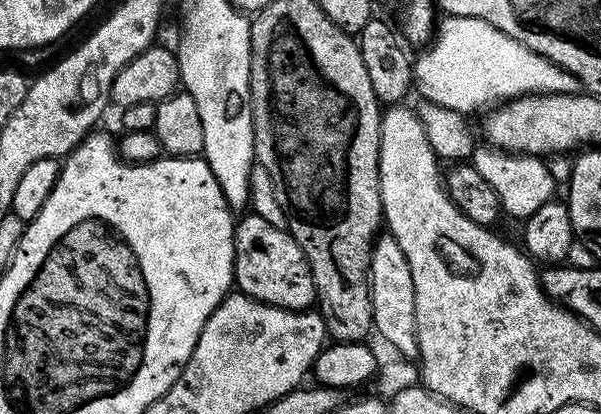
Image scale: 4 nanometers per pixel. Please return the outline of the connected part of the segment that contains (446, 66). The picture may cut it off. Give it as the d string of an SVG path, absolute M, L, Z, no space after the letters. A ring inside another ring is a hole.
M443 16L437 22L432 44L422 52L426 51L413 62L413 88L422 92L425 102L463 115L470 115L486 104L489 106L528 93L577 93L580 89L576 75L524 47L524 43L504 35L504 31L492 27L492 23L484 19Z

